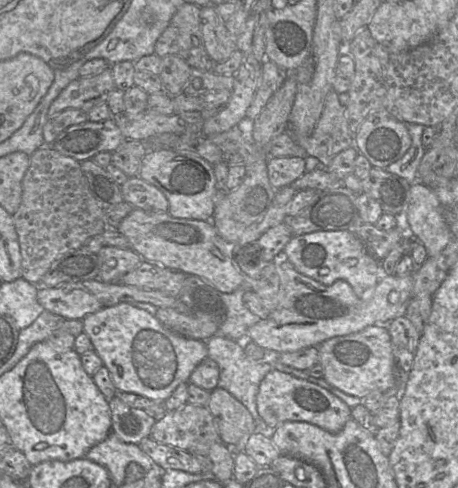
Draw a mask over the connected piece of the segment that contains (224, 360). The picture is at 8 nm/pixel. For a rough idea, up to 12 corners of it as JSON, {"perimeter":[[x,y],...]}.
{"perimeter":[[214,335],[205,343],[219,367],[218,387],[250,411],[256,433],[274,428],[259,417],[261,381],[274,370],[251,360],[243,341]]}

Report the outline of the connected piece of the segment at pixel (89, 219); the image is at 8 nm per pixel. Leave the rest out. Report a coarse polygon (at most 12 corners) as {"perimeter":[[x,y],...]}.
{"perimeter":[[29,155],[12,215],[24,280],[107,228],[80,162]]}

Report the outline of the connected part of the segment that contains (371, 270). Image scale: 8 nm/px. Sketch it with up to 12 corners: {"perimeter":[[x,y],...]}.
{"perimeter":[[349,231],[292,236],[283,256],[324,285],[370,296],[379,261]]}

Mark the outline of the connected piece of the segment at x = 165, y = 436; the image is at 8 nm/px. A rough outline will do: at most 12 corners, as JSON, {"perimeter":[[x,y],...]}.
{"perimeter":[[184,404],[149,438],[182,450],[221,442],[206,407]]}

